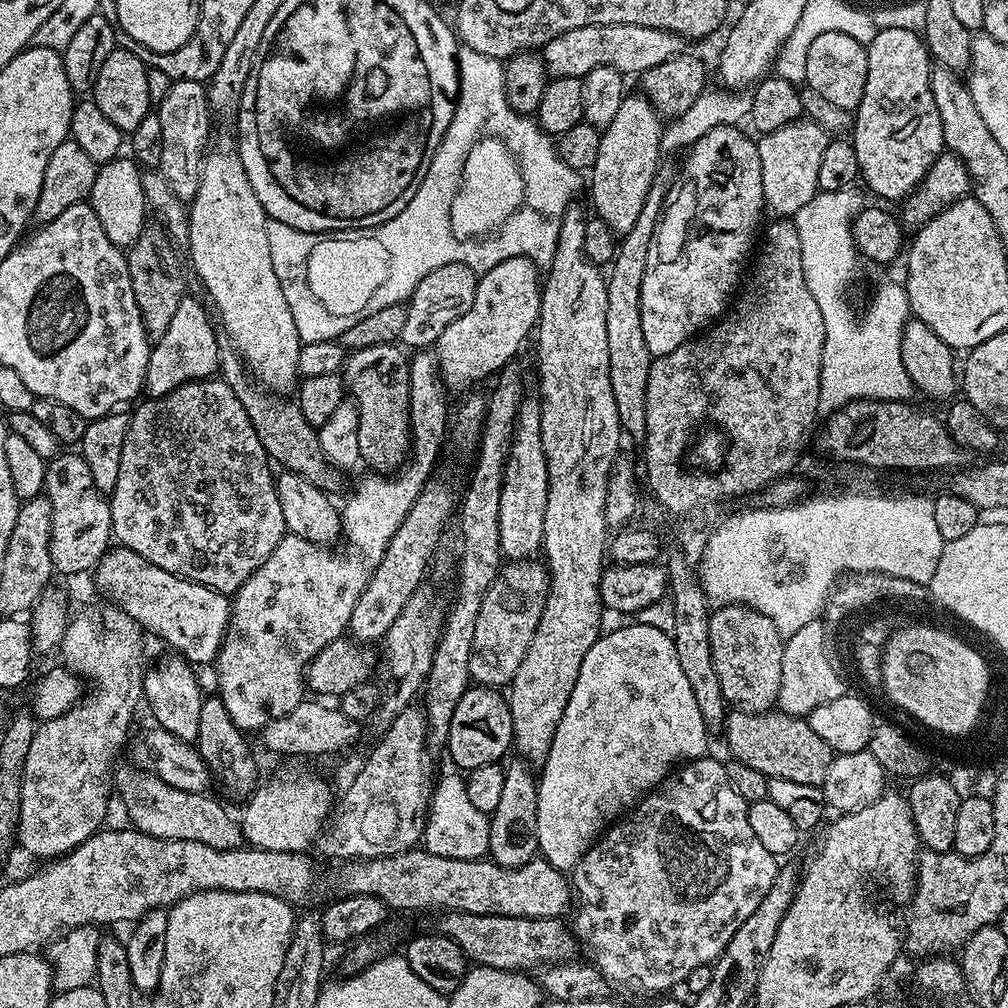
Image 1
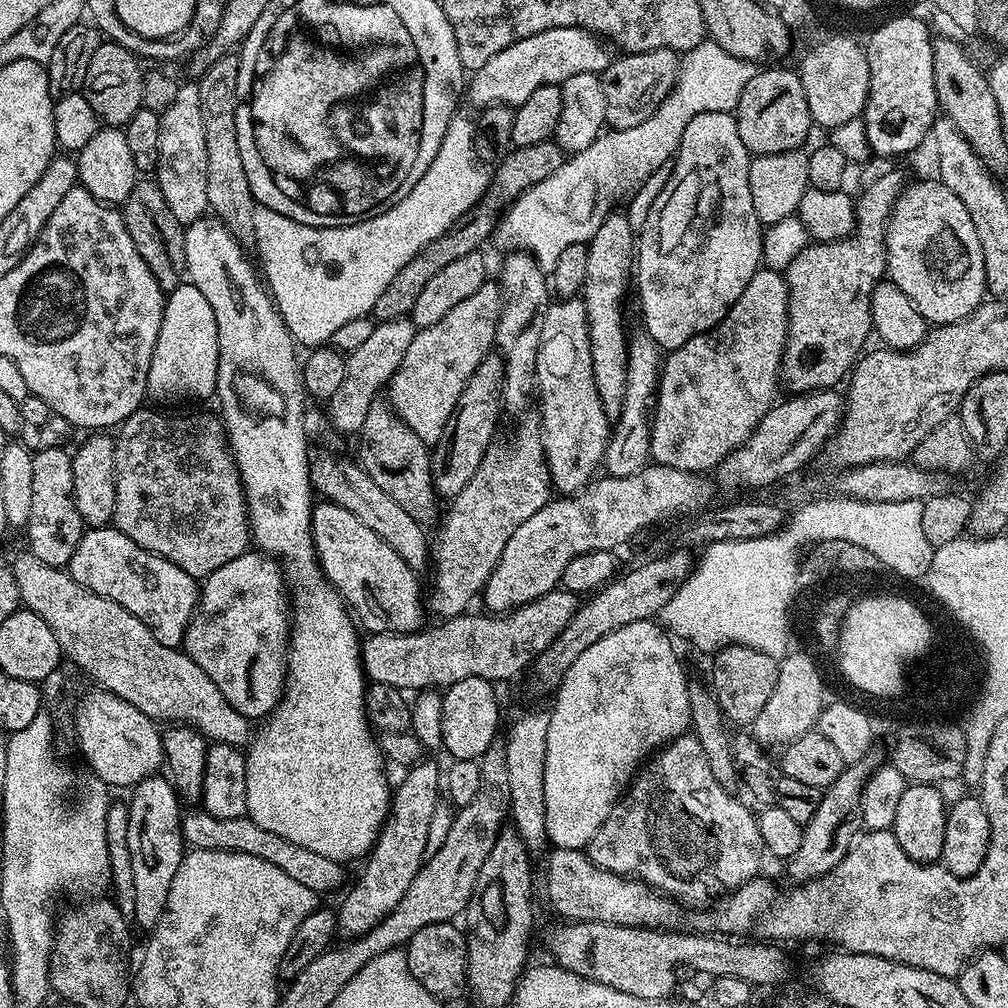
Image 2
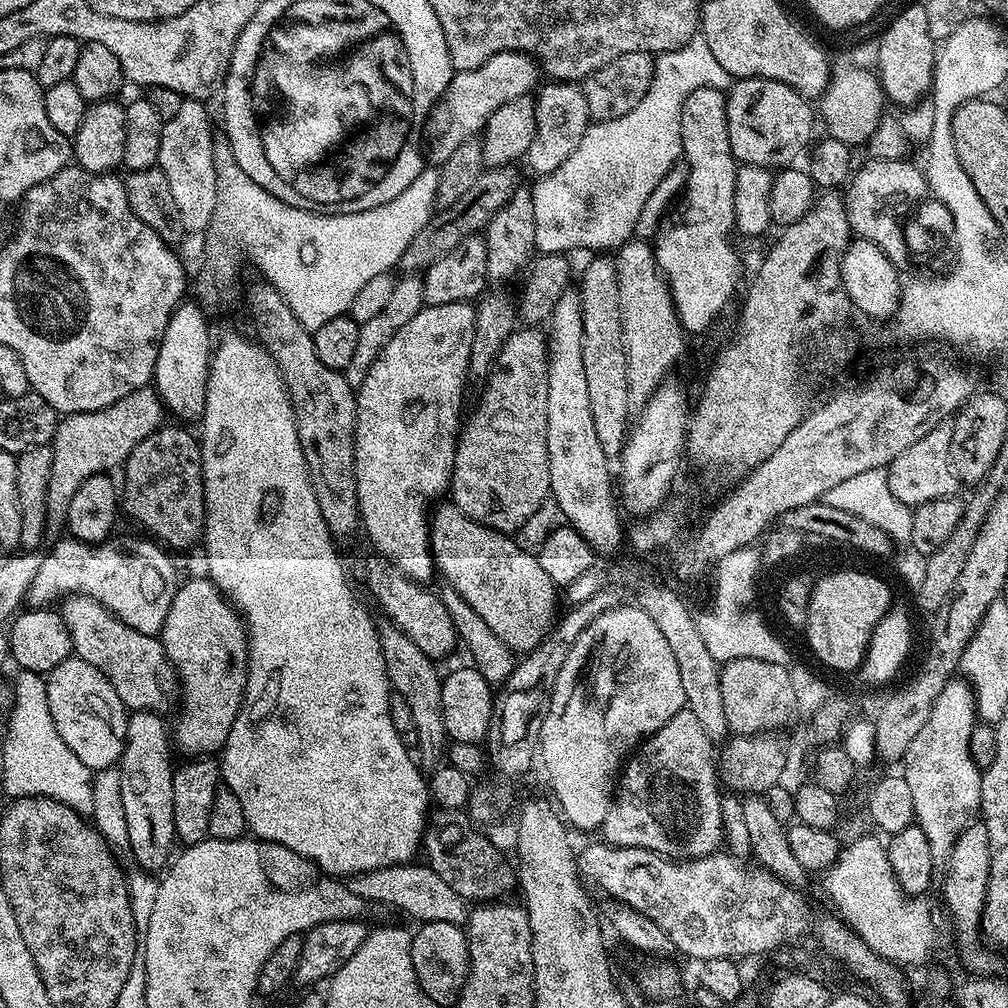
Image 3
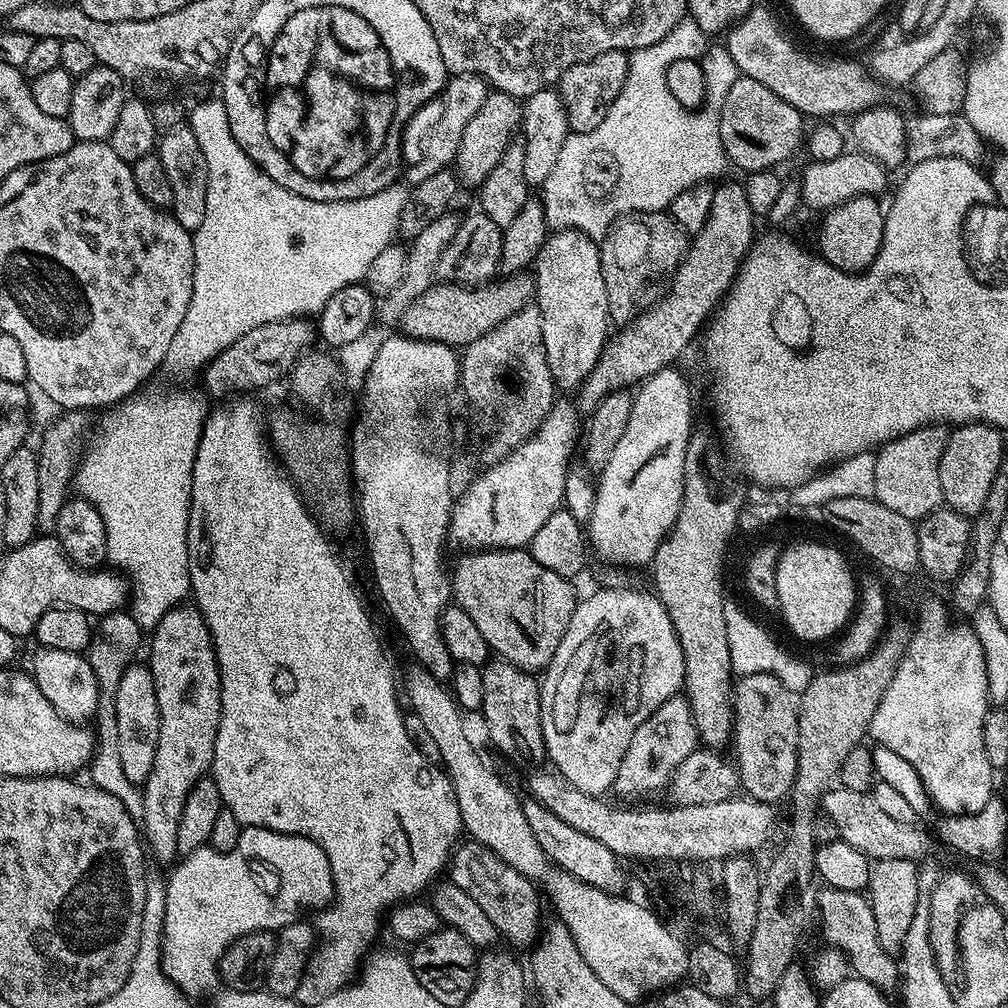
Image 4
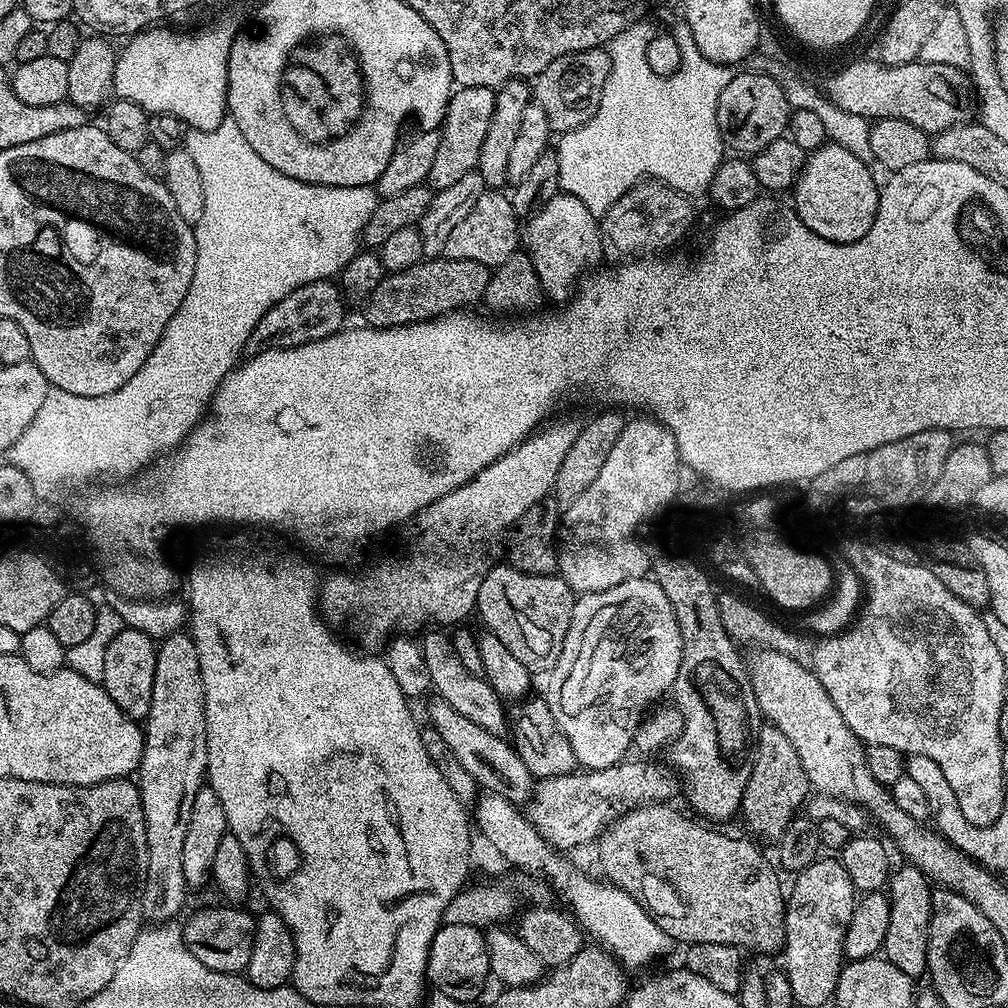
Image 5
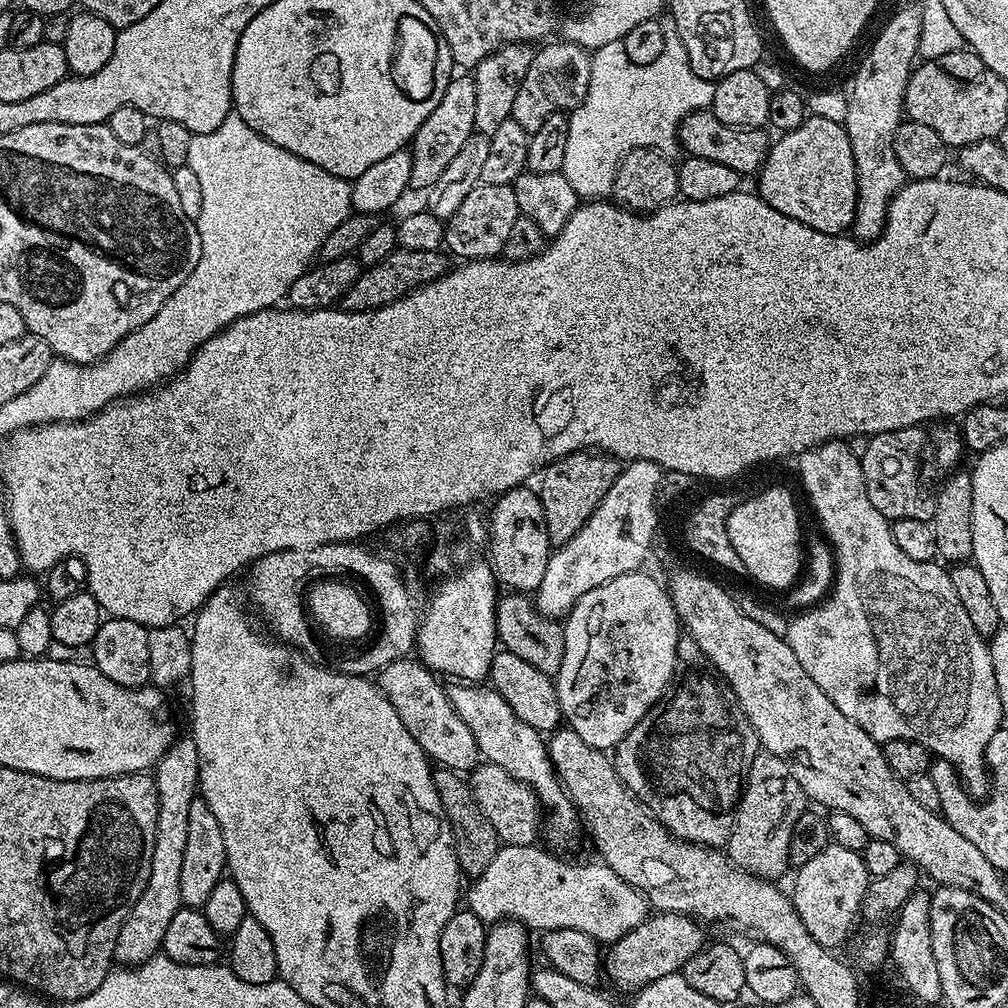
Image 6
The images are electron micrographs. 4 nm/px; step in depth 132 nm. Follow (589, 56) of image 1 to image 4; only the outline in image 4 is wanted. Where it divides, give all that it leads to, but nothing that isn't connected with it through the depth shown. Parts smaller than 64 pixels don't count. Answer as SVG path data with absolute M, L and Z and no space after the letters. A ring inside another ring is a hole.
M458 74L447 81L442 93L444 109L441 110L440 117L429 126L428 133L424 136L424 145L420 148L420 157L409 168L407 165L406 180L409 185L415 186L426 182L426 178L438 174L443 168L453 167L458 142L462 142L462 134L470 123L470 118L478 114L478 109L482 106L482 102L486 102L489 91L489 85L485 80L474 74Z

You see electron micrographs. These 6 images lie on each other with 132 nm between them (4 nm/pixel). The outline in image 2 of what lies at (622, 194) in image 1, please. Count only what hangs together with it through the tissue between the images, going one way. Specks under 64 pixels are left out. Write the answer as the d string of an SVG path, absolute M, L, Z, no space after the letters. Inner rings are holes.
M619 210L609 212L608 217L598 226L598 234L588 241L586 254L586 282L582 299L586 306L586 318L590 330L590 362L594 366L594 384L598 386L598 398L602 398L602 410L606 410L609 421L616 421L622 414L622 398L626 398L626 366L630 336L624 333L624 295L630 292L630 277L634 272L636 245L638 243L634 224L627 220Z

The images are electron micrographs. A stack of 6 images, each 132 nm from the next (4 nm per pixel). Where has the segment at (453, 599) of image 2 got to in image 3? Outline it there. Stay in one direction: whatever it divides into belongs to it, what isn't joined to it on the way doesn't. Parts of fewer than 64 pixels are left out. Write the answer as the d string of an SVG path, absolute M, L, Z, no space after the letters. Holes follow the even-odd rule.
M520 326L516 331L510 334L510 338L506 338L506 346L502 346L502 350L498 354L494 371L487 377L488 385L484 388L484 393L480 396L480 405L472 412L472 417L467 417L466 423L463 425L462 431L459 433L456 442L456 457L454 458L454 466L452 467L452 482L450 485L451 503L458 506L458 510L462 510L462 514L466 514L472 520L477 520L480 524L492 528L495 532L506 532L516 534L516 531L539 510L550 496L550 462L548 461L548 451L546 450L546 398L548 397L548 342L545 333L540 333L541 329L536 326Z

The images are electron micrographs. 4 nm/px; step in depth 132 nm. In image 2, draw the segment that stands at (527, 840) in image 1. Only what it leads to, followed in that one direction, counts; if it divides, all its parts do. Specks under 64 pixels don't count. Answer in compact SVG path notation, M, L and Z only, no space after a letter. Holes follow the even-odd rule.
M515 827L501 828L490 854L486 854L486 862L482 862L482 870L478 870L478 882L462 916L462 920L468 923L467 987L476 995L480 1004L507 1005L516 990L516 981L520 979L529 963L528 939L532 936L532 860L528 856L531 856L530 849L522 842Z

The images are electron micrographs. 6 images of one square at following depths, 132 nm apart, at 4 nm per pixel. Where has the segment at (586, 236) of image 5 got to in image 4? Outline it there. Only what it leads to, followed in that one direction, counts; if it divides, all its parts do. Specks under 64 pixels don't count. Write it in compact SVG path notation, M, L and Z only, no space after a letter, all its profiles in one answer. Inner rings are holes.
M573 228L553 231L544 239L542 250L536 256L534 279L536 281L534 306L542 314L542 342L546 346L546 362L550 366L552 380L560 390L579 389L590 374L590 370L600 360L602 350L610 336L606 282L602 282L599 243Z

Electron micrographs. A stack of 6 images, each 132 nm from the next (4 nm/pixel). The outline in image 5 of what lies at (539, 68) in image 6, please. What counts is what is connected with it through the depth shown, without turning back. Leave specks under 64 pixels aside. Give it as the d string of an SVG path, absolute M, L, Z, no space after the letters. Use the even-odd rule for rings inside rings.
M603 47L571 52L562 58L554 58L546 70L534 77L534 103L542 106L553 133L563 134L590 122L598 110L602 98L602 86L610 68L610 58Z

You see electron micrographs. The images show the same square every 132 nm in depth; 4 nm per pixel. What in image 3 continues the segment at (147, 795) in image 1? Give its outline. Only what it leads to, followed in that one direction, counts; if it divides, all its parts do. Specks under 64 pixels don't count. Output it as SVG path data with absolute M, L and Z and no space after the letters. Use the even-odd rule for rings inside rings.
M409 862L406 864L395 864L392 868L375 868L369 872L359 872L347 877L348 889L358 898L366 902L381 900L384 904L393 904L401 908L408 916L413 916L416 922L427 922L430 920L450 920L460 922L466 916L466 901L451 886L446 886L442 878L427 863Z

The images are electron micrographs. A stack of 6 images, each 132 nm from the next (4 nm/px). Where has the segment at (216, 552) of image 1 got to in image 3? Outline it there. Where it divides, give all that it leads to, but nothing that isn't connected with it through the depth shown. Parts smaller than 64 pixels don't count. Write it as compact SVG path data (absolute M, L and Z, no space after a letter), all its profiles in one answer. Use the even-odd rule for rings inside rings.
M161 426L142 439L122 465L122 496L124 508L132 520L137 520L145 528L149 537L155 538L161 545L172 548L192 548L201 543L204 535L204 479L202 478L202 454L200 441L187 432L187 427L168 428Z

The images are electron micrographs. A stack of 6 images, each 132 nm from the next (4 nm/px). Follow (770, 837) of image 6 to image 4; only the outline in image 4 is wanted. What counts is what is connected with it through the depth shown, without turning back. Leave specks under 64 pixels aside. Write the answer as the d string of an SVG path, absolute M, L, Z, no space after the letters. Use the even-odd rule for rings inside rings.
M759 672L746 674L735 681L732 689L732 738L731 747L736 747L734 763L740 773L743 791L751 799L775 802L789 795L795 782L799 752L799 718L797 697L774 674Z

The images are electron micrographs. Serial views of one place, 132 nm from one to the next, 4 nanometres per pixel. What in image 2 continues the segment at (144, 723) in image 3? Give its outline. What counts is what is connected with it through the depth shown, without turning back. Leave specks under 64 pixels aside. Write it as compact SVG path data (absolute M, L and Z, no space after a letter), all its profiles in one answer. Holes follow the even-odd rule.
M160 774L147 776L131 789L128 806L128 845L134 870L134 914L131 919L143 930L151 930L162 918L170 882L182 862L186 845L180 833L182 801L171 780Z

